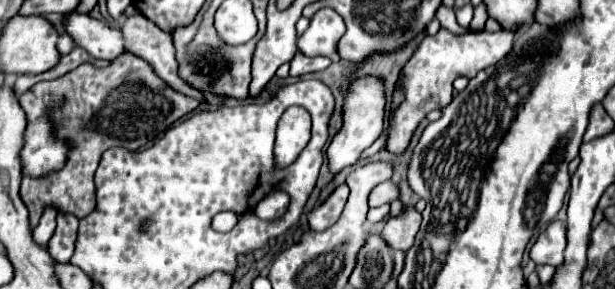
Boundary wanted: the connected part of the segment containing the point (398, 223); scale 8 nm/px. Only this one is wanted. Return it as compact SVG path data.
M407 207L401 217L391 217L383 229L383 239L395 251L409 251L421 225L421 213Z

